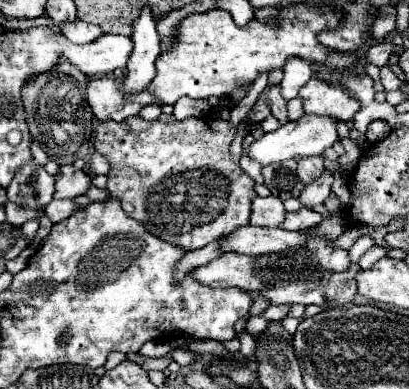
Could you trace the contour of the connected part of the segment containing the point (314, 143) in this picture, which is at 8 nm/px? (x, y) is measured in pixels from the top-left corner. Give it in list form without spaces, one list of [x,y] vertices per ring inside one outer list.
[[[303,115],[297,121],[289,121],[281,125],[277,131],[265,133],[261,139],[253,141],[249,147],[249,157],[259,161],[261,165],[269,163],[279,163],[295,157],[305,157],[305,155],[321,155],[325,149],[333,147],[333,143],[339,139],[337,135],[337,119],[327,117],[327,115]]]

